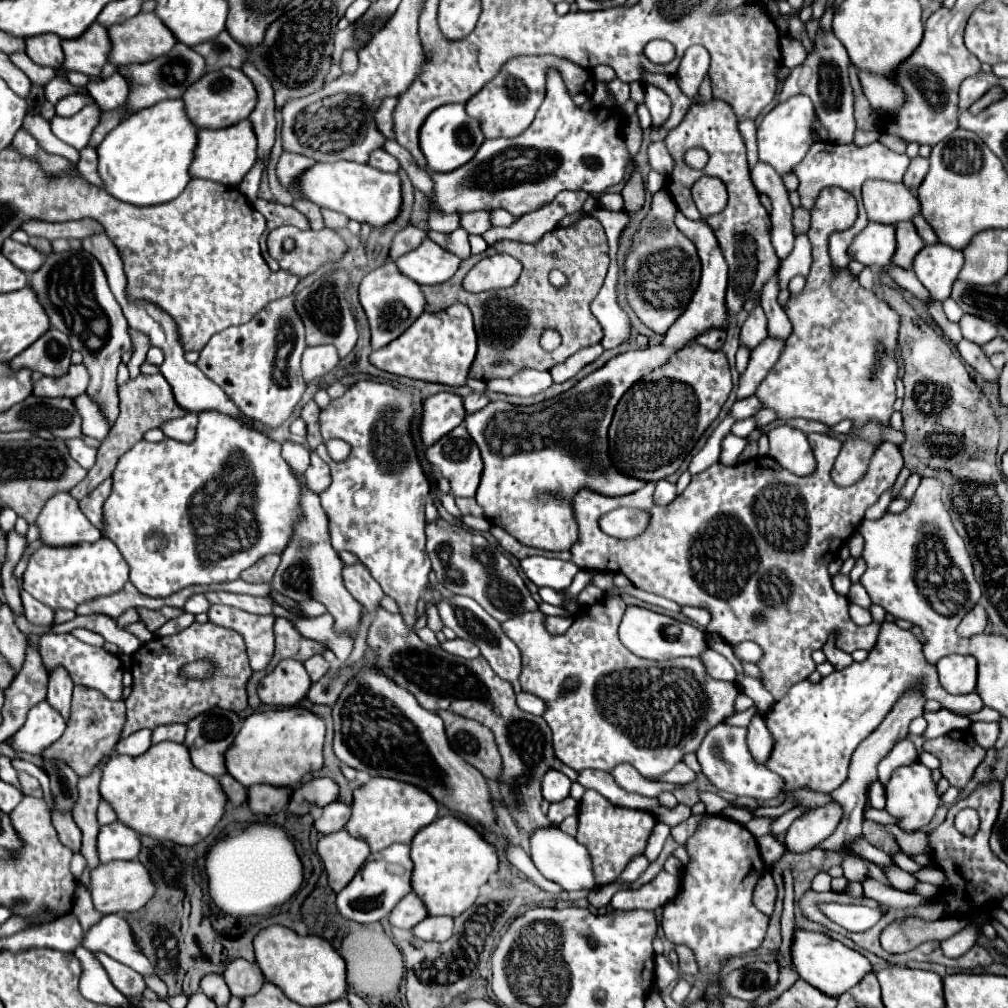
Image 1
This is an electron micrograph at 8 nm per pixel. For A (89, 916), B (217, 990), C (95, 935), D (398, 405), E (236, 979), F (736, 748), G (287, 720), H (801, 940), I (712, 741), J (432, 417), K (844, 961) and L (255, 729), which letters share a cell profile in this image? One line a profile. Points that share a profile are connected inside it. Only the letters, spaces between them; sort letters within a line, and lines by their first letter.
A
B
C
D
E
F I
G L
H K
J

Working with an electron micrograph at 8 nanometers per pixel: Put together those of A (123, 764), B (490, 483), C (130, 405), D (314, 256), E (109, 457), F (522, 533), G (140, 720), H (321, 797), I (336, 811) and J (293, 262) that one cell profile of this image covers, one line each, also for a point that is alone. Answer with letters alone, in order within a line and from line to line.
A
B F
C E
D J
G
H
I

